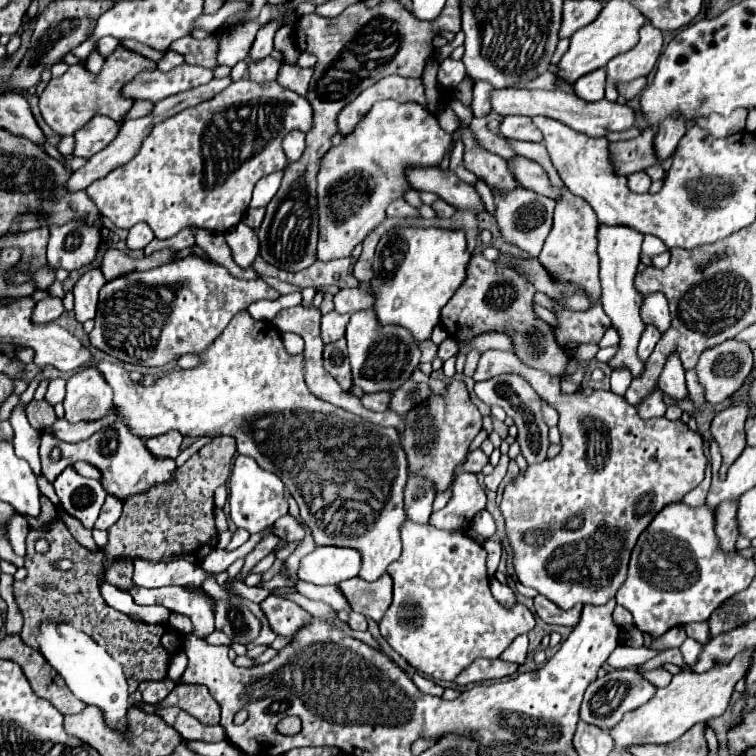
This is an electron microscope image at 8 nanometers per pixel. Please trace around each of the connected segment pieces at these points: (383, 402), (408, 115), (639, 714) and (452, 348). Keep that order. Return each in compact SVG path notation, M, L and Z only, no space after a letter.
M374 392L374 394L364 394L360 398L360 402L374 412L384 412L388 410L388 400L390 400L390 392Z
M380 100L372 106L364 118L354 126L354 130L342 136L338 146L332 146L320 158L318 170L318 260L328 262L336 258L346 258L352 254L356 244L360 244L374 228L378 228L386 220L386 208L396 200L404 198L408 190L412 190L406 180L406 172L410 168L432 168L440 166L444 154L454 148L452 134L442 130L438 118L430 114L424 106L416 102L396 102L396 100Z
M744 652L736 656L732 662L724 666L716 666L704 674L696 672L678 672L666 688L660 688L654 698L650 698L644 706L628 712L622 720L612 726L608 732L614 738L616 752L628 752L630 746L638 744L668 744L680 738L688 728L698 722L706 722L714 716L722 716L724 710L730 706L730 694L734 684L744 678L752 652Z
M448 337L445 341L443 341L438 347L437 356L446 361L448 358L452 357L458 352L458 346L456 342Z

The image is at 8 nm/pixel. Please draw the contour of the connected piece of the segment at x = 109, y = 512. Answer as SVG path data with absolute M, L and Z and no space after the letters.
M106 496L106 502L102 506L102 512L100 512L100 518L96 520L96 528L100 530L108 530L118 518L120 518L120 512L122 512L122 502L118 502L116 496Z

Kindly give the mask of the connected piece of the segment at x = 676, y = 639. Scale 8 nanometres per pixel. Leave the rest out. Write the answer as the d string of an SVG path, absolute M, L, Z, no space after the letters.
M677 626L669 630L659 639L654 639L649 648L654 650L666 650L670 648L679 648L687 638L684 627Z

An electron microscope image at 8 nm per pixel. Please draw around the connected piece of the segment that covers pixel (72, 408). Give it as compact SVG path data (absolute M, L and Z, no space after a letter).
M84 366L76 370L66 382L64 410L68 422L96 420L112 406L112 388L104 380L96 366Z

